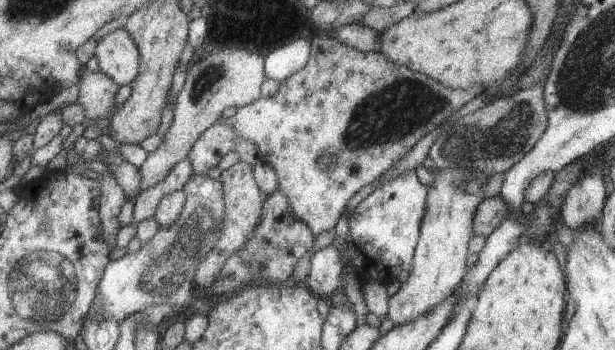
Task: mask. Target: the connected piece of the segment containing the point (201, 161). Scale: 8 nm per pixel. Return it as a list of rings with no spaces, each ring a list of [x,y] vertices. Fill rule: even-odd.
[[[212,125],[191,146],[186,159],[192,165],[193,175],[203,177],[215,174],[217,164],[228,152],[239,152],[239,158],[248,164],[260,162],[259,152],[252,142],[243,139],[228,125]]]

